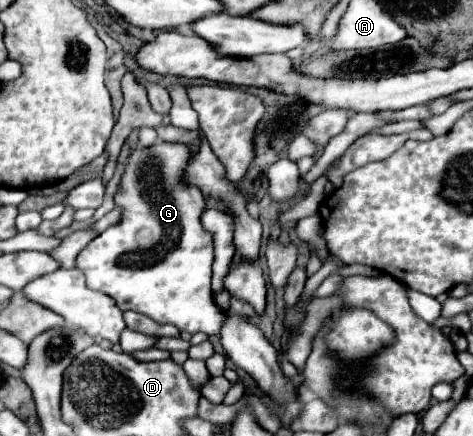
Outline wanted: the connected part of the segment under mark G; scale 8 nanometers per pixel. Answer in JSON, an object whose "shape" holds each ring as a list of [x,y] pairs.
{"shape":[[[156,143],[148,149],[134,149],[120,181],[122,191],[118,191],[114,197],[116,205],[122,207],[124,213],[114,227],[102,231],[80,251],[76,267],[84,271],[90,289],[110,295],[122,311],[144,313],[158,323],[172,323],[190,335],[198,331],[218,335],[224,323],[224,313],[216,307],[210,289],[214,245],[212,235],[200,225],[200,213],[204,211],[206,197],[198,187],[188,187],[182,183],[182,171],[188,161],[190,151],[180,143]]]}

